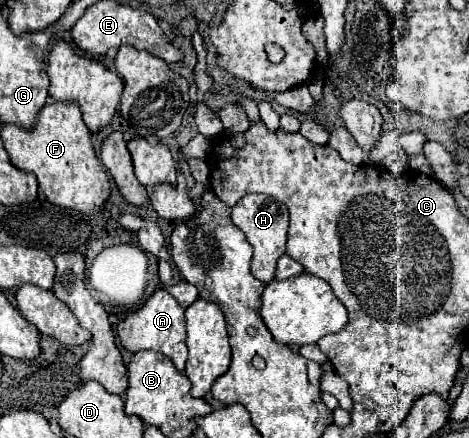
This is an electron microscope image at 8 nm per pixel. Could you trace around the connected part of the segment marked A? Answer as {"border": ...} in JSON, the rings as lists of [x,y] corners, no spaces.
{"border":[[[157,290],[147,302],[147,306],[141,310],[131,312],[125,316],[119,326],[117,326],[117,336],[123,344],[125,350],[137,352],[137,350],[153,350],[153,352],[163,352],[173,366],[183,372],[185,370],[185,360],[187,360],[187,346],[185,346],[186,330],[184,309],[179,306],[177,300],[167,292],[167,290]]]}

